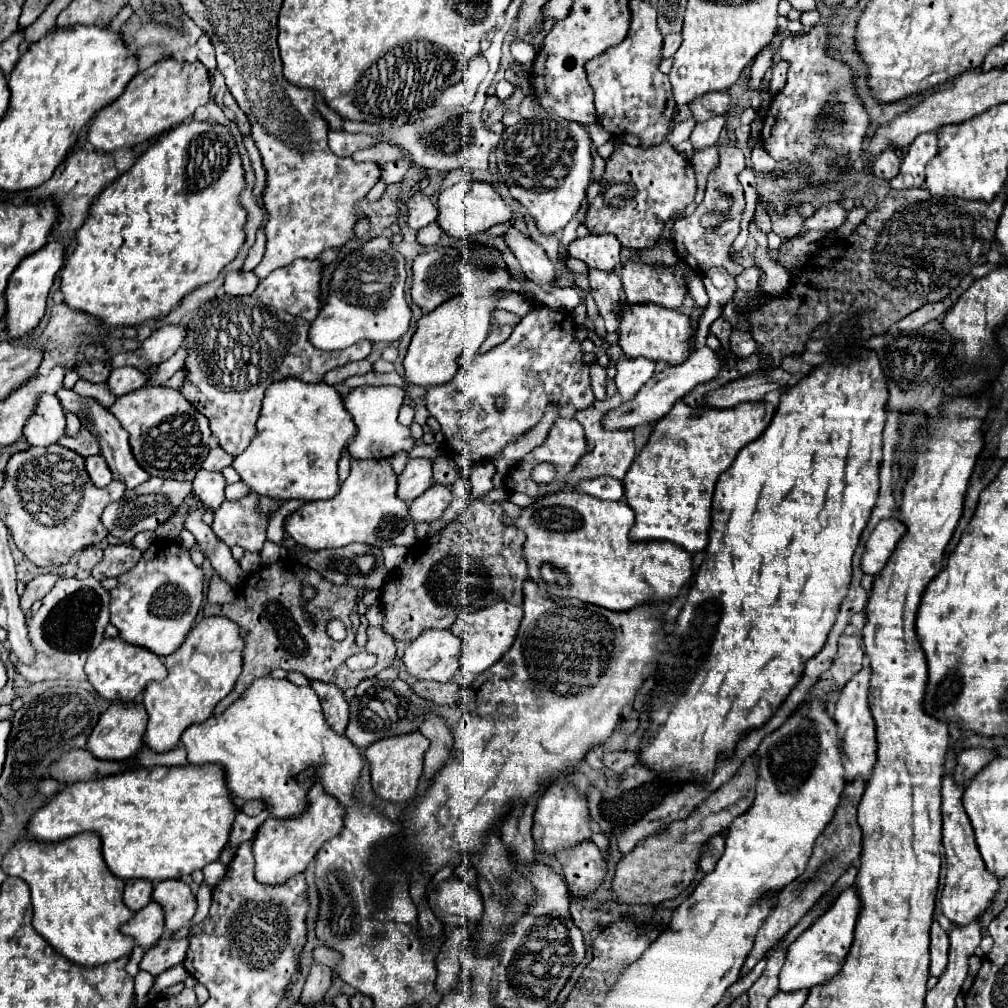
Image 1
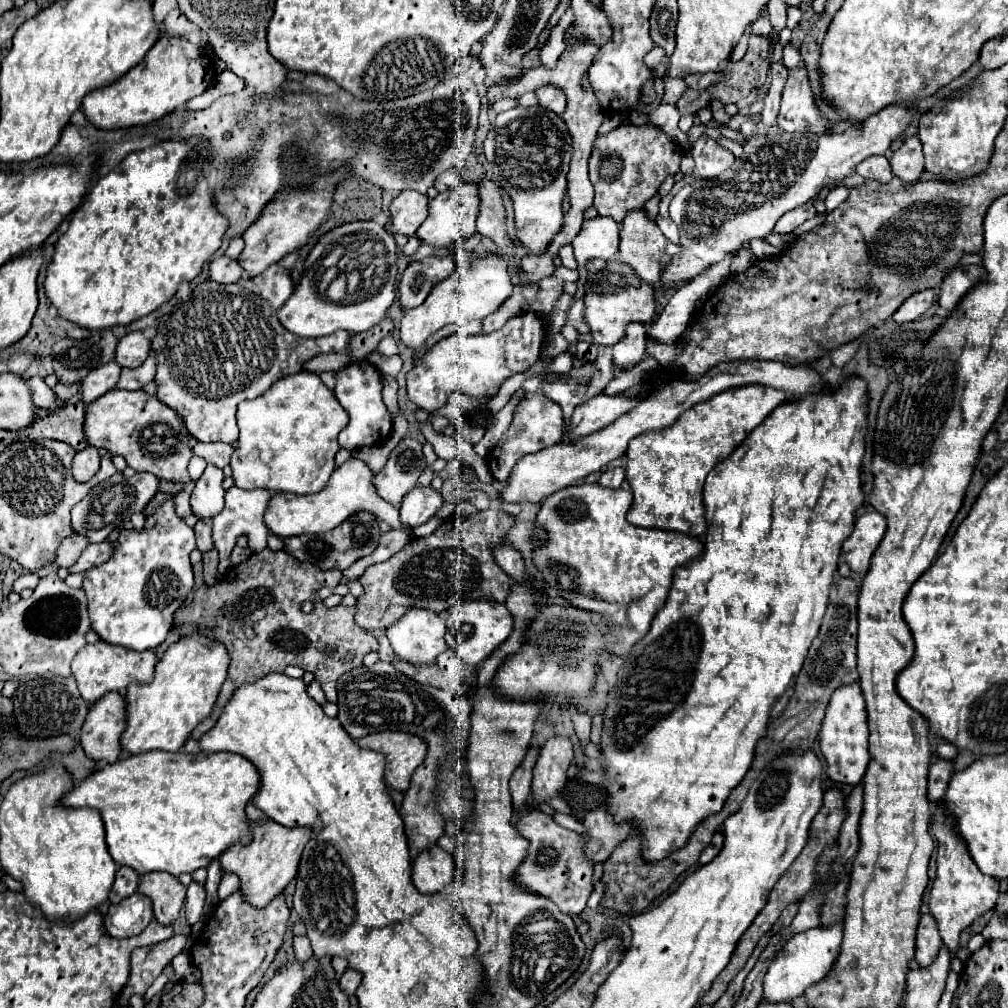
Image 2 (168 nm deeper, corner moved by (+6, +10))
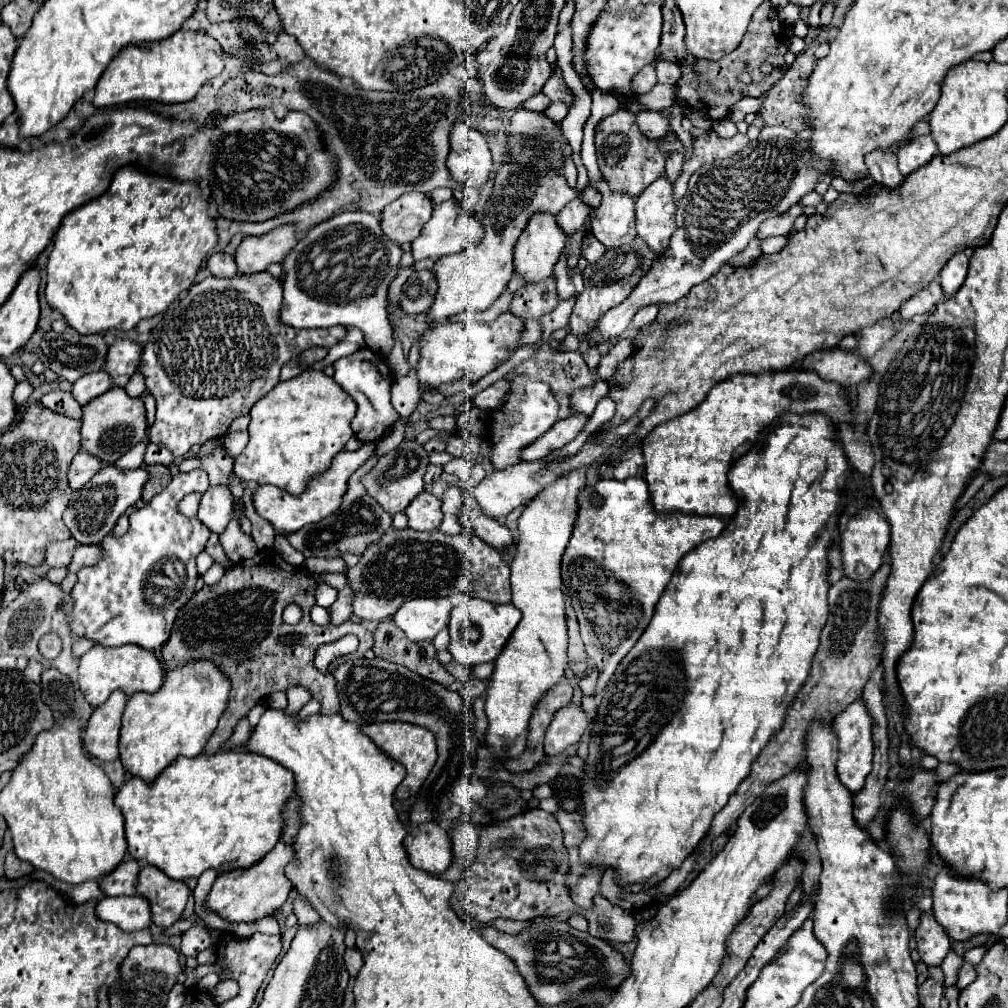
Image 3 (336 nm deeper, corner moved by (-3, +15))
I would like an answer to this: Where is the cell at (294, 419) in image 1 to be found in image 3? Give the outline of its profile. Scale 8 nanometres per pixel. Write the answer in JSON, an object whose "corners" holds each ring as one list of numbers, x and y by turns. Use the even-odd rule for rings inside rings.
{"corners":[[302,371,294,379,280,381,254,403,248,427,250,441,236,457,234,473,244,481,270,483,290,495,298,495,314,475,328,469,332,457,354,435,350,429,354,413,356,403,352,397,322,371]]}

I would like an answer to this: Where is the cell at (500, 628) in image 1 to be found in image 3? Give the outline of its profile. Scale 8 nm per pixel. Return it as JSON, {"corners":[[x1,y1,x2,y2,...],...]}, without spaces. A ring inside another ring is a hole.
{"corners":[[468,597,466,601,462,601,460,605,456,605,452,609,448,651,452,653,454,661,468,665,468,667,494,661,500,655,500,651,506,645,512,631,516,629,518,621,520,621,520,611,512,603,498,605,498,603,490,603,484,599]]}

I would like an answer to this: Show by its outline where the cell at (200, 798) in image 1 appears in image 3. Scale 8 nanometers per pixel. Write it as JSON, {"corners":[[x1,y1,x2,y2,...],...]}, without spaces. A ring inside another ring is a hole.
{"corners":[[218,751,214,755,206,755,200,753,194,759,188,757,178,757,168,769,164,769,164,773,160,773,160,777,152,783,146,785,140,777,128,779,118,791,116,791,116,799,114,803,122,809,124,821,126,821,126,841,128,841,128,851,136,861,146,861,148,865,154,865,158,869,162,869,168,877,176,879,176,881,186,881,190,877,198,879,206,869,216,869,220,873,226,871,234,871,234,869,248,869,252,865,256,865,266,853,270,853,274,849,274,845,280,841,282,837,282,829,284,829,284,805,288,803,290,797,294,797,296,791,296,781,292,777,292,773,288,769,284,769,282,765,278,765,276,761,264,757,264,755,256,755,250,751]]}

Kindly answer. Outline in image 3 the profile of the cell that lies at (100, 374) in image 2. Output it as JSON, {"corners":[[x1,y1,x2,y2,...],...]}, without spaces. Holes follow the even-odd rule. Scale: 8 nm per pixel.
{"corners":[[96,371,96,373,88,373,88,375,80,377,78,381,74,381,70,393,80,405,86,405,88,401,106,393,110,387,112,387,110,377,104,371]]}

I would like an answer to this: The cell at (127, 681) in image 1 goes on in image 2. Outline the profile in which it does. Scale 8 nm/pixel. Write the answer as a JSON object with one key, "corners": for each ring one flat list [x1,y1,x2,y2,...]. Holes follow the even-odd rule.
{"corners":[[99,640,97,644,87,644,83,650,79,650,75,660,71,662,71,672,77,680,77,688,83,696,83,700,93,704,107,692,125,694,125,690,131,682,151,682,153,674,155,674,155,664,157,664,157,656,153,650,133,652,123,646,111,646,103,640]]}

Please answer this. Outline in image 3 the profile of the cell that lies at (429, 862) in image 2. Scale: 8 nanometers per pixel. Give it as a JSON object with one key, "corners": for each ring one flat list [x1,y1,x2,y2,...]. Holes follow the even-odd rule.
{"corners":[[424,823,408,833,404,839,410,863,426,873,438,875,452,863,450,835,438,823]]}

